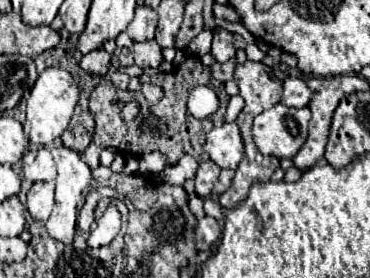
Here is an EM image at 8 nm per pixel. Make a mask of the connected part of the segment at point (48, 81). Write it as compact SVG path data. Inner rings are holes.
M48 68L44 70L30 96L26 102L26 120L30 124L30 132L28 132L28 140L32 144L52 144L56 138L60 138L60 134L68 128L68 122L72 118L72 110L78 102L78 90L76 90L76 82L74 78L60 68Z

